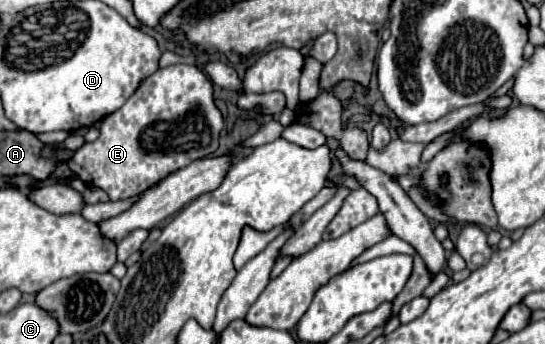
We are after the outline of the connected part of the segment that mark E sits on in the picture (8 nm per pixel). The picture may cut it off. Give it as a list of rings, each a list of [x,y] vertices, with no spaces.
[[[169,65],[149,75],[119,111],[107,115],[99,139],[77,149],[67,165],[85,185],[103,189],[111,201],[127,199],[191,161],[213,155],[221,129],[223,117],[213,103],[207,75],[195,65]]]

